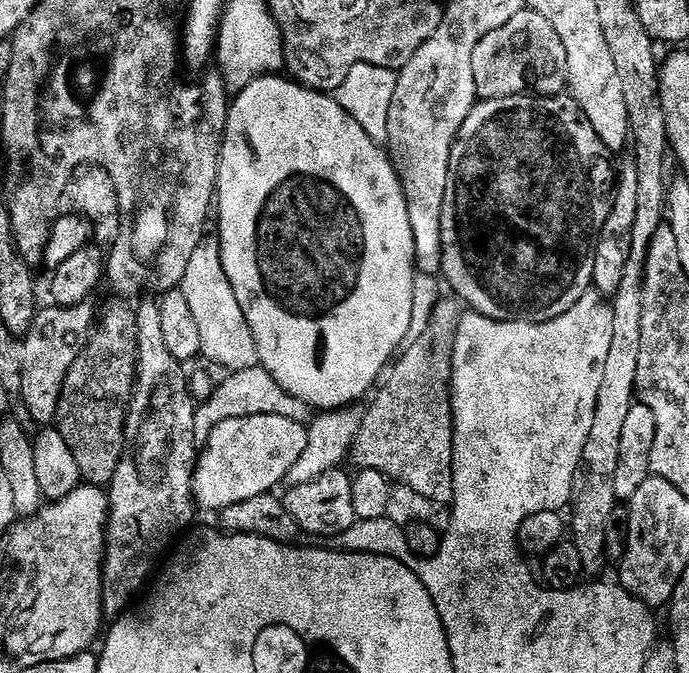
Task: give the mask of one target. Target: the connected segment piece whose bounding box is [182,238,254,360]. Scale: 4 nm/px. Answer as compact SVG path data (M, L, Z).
M204 238L190 258L186 268L182 289L197 320L198 330L204 342L217 340L220 345L216 352L224 360L244 360L254 352L254 341L248 323L244 320L242 306L230 286L220 261L220 244L210 238Z

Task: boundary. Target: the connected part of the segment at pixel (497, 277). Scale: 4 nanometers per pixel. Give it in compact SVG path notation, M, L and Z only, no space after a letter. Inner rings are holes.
M532 94L522 96L507 96L493 100L480 100L479 111L464 120L457 132L456 140L450 149L446 163L448 166L447 199L450 201L450 212L456 215L456 220L445 219L442 230L442 246L444 247L445 265L452 268L452 288L457 297L465 296L472 303L473 313L480 313L492 320L525 320L539 323L556 319L570 307L574 306L578 292L589 291L593 287L594 262L596 246L600 233L608 220L612 189L616 180L616 170L613 170L607 148L588 118L579 108L576 101L568 94L563 95L558 106L552 100L535 100Z

